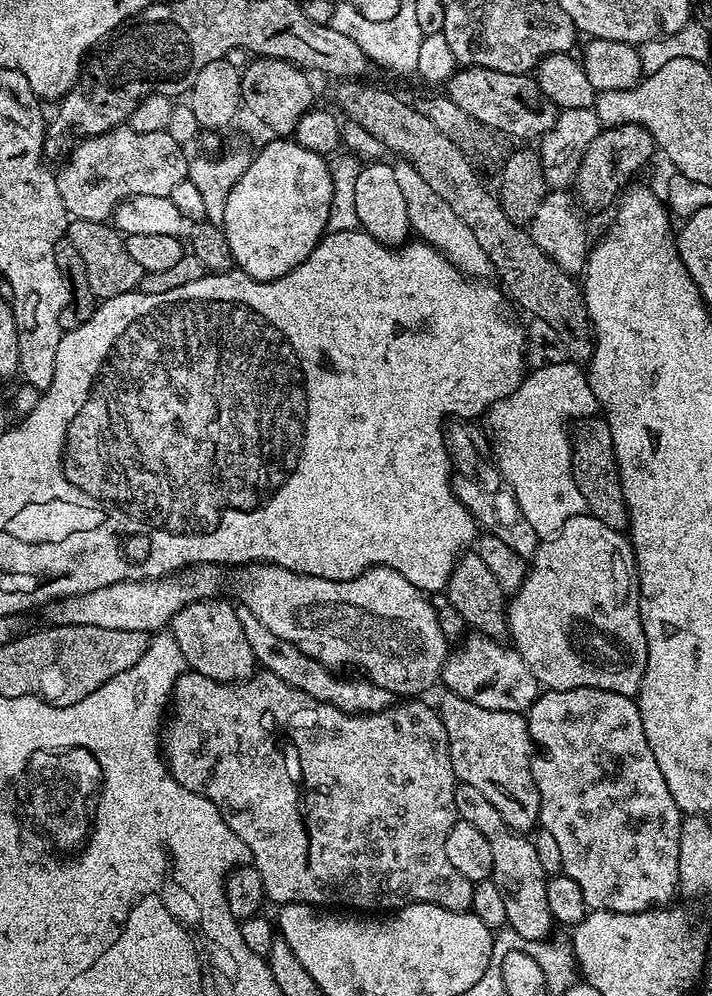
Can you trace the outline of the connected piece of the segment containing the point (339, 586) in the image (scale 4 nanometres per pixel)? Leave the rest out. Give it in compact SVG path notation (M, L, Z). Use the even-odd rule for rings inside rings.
M253 562L243 566L233 567L229 572L232 573L228 576L228 584L232 587L233 594L240 599L239 603L243 605L243 607L252 611L254 618L258 618L268 630L274 630L274 634L278 634L278 638L286 638L286 642L296 644L298 650L302 650L307 656L314 658L318 662L322 662L328 668L333 670L357 668L357 670L360 671L357 673L363 674L367 679L374 681L374 683L378 686L382 686L386 690L390 690L400 698L419 697L421 694L424 694L420 692L424 692L427 688L432 688L435 684L438 684L440 671L443 670L444 664L448 660L450 641L444 636L438 624L438 614L435 612L433 606L431 606L429 597L410 582L406 582L406 578L402 578L402 574L398 574L398 570L390 570L389 568L367 568L360 576L355 576L349 580L327 580L326 578L291 572L278 564Z

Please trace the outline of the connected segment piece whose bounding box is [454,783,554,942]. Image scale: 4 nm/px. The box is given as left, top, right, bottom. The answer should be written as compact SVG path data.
M457 783L454 794L456 815L470 822L470 826L482 830L486 842L490 842L490 851L494 853L494 870L490 879L502 893L502 902L506 905L507 927L513 928L524 940L534 942L547 941L548 931L554 928L554 921L547 901L549 877L538 863L538 850L527 835L514 832L512 827L498 814L497 808L489 802L474 786Z

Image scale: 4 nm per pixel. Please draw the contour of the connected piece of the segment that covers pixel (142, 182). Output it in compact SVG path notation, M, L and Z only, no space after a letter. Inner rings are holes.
M123 124L106 134L81 139L55 173L58 194L69 217L78 220L109 221L117 204L134 197L166 197L188 177L189 155L167 130L136 131Z

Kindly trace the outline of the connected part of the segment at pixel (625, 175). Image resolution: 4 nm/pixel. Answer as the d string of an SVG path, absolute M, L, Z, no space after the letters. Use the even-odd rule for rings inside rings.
M614 124L605 127L598 134L598 138L594 138L590 146L586 146L586 154L582 154L582 162L576 171L574 196L579 207L585 213L600 212L608 207L611 209L617 203L622 189L637 177L634 175L647 166L652 152L656 151L657 146L652 141L650 130L640 124Z

